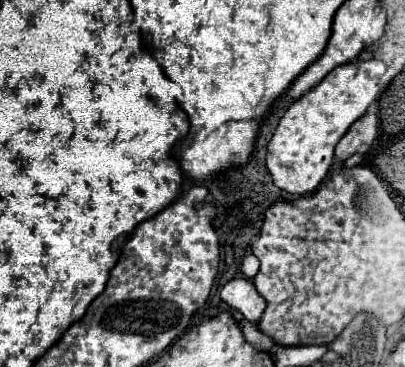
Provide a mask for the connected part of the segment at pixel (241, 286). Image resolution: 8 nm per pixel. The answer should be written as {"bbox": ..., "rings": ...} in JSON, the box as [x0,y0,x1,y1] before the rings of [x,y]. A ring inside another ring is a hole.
{"bbox":[221,278,265,324],"rings":[[[233,278],[225,282],[221,288],[221,300],[233,310],[241,312],[251,324],[259,322],[265,308],[265,300],[259,296],[259,292],[255,292],[253,282],[247,278]]]}

